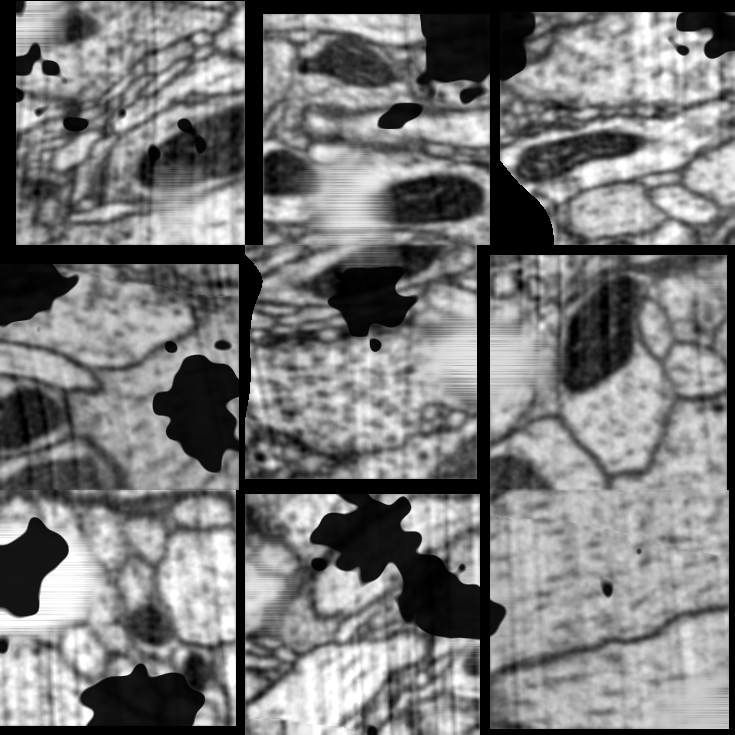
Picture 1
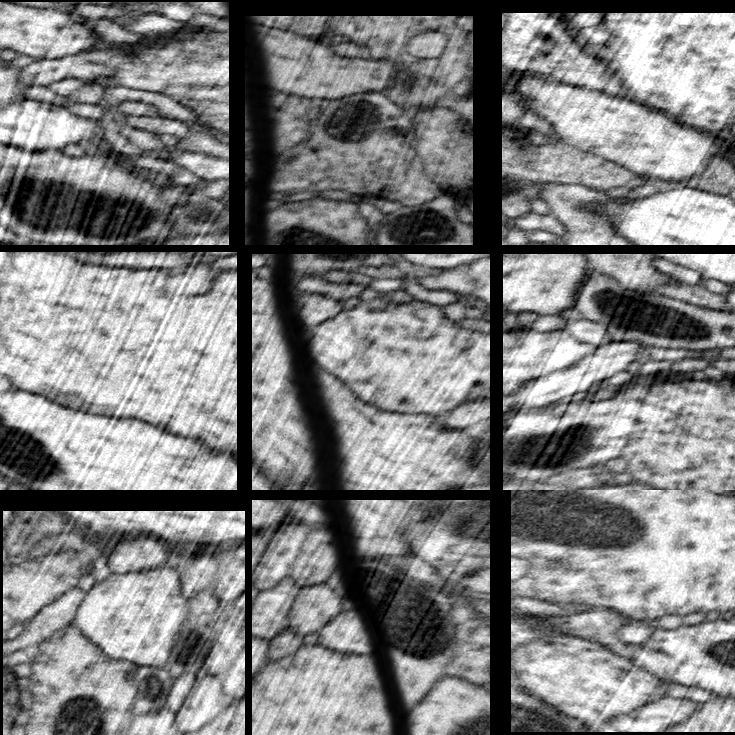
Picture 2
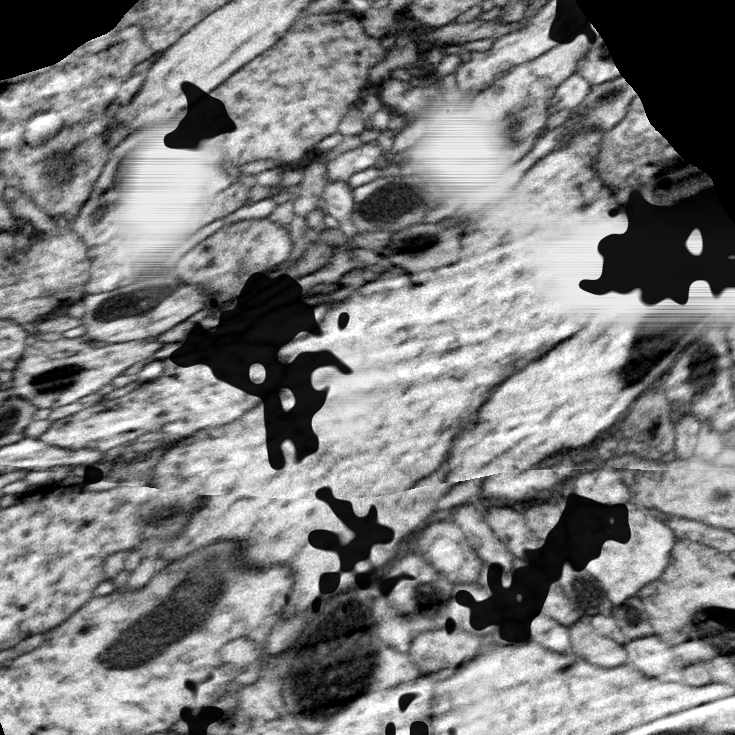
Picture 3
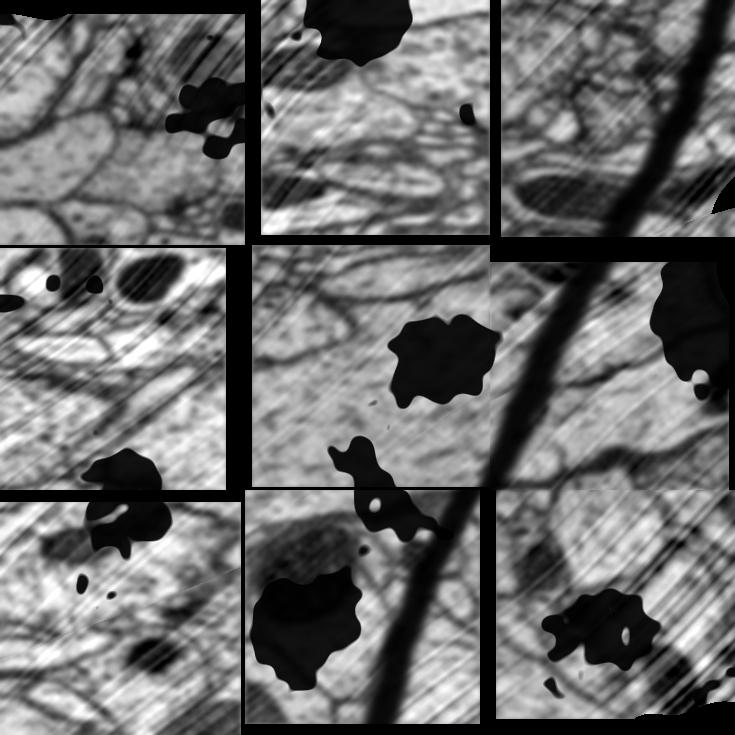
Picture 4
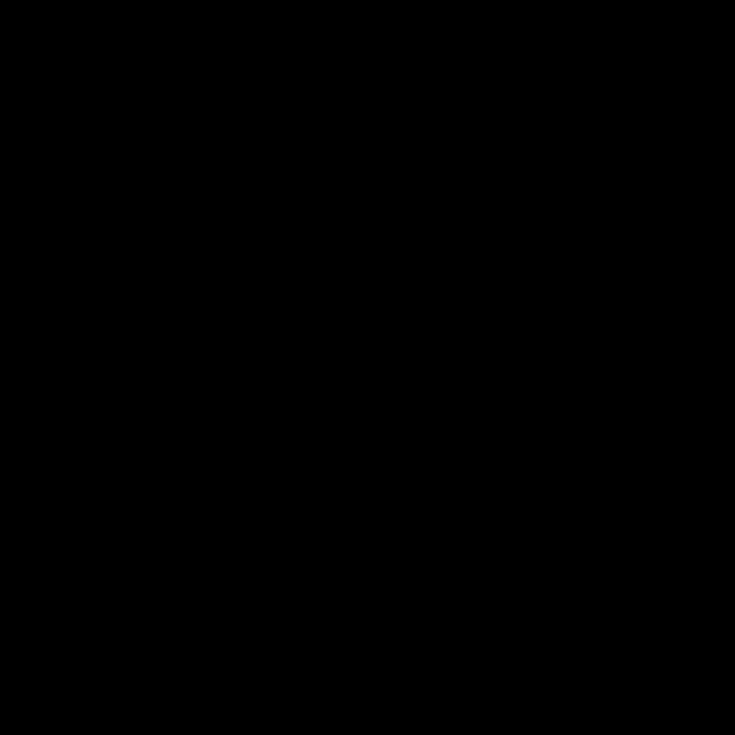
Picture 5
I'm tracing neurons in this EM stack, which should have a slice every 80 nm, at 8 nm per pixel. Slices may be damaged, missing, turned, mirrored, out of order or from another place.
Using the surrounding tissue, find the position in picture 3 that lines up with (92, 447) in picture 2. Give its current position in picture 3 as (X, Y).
(575, 375)

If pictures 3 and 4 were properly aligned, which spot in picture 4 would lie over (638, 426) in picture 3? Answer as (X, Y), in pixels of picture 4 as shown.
(701, 465)

